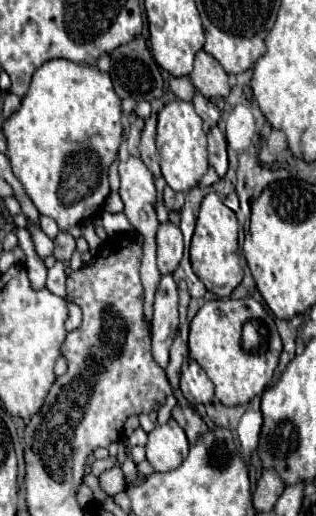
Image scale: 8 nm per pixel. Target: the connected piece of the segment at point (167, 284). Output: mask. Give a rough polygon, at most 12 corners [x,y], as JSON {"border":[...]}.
{"border":[[163,274],[153,304],[153,358],[165,368],[177,334],[177,284]]}

